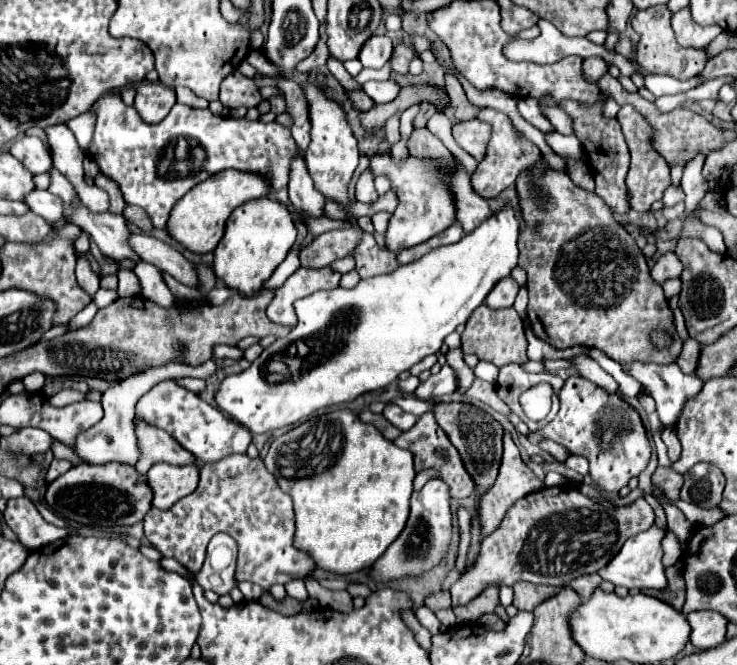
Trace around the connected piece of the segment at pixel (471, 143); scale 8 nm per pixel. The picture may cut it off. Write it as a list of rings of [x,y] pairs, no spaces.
[[[473,119],[473,121],[467,121],[467,123],[459,123],[459,125],[453,127],[455,141],[469,155],[473,155],[479,161],[485,155],[485,145],[489,141],[489,133],[491,133],[491,125],[479,121],[479,119]]]

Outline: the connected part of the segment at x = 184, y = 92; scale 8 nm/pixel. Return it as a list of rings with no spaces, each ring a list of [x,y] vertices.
[[[175,87],[175,95],[177,95],[177,103],[185,103],[185,105],[191,105],[191,107],[201,107],[201,109],[207,109],[209,107],[209,101],[205,99],[199,99],[191,89],[187,87]]]

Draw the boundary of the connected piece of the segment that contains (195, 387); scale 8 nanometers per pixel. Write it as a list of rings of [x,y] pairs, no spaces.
[[[184,377],[184,378],[177,378],[175,381],[184,388],[194,392],[199,393],[203,391],[206,387],[206,383],[202,379],[192,378],[192,377]]]

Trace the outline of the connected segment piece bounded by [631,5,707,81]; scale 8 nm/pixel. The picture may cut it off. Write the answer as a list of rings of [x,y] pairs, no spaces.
[[[655,5],[649,9],[641,9],[631,19],[631,27],[639,33],[639,43],[635,45],[635,61],[647,73],[665,73],[665,75],[685,81],[685,79],[691,79],[703,71],[707,57],[705,57],[705,51],[685,49],[675,41],[673,29],[669,25],[669,17],[671,17],[671,11],[665,5]]]

